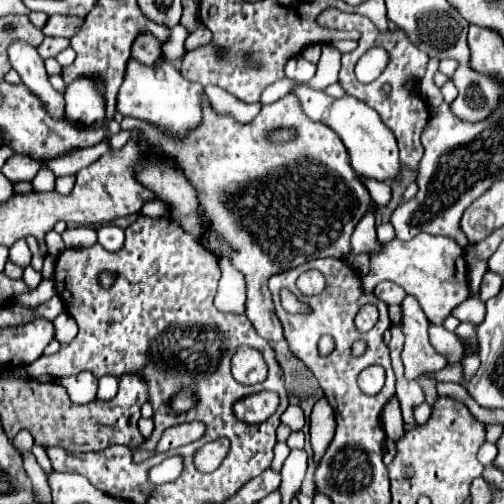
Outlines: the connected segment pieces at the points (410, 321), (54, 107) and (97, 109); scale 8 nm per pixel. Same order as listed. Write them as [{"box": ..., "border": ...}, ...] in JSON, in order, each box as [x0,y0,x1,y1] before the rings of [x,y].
[{"box":[402,295,448,381],"border":[[[410,295],[402,301],[402,331],[406,335],[402,363],[408,381],[418,379],[426,371],[440,371],[448,365],[448,359],[430,345],[426,315]]]},{"box":[8,41,64,117],"border":[[[12,41],[8,45],[8,57],[12,63],[12,69],[16,69],[22,77],[22,83],[28,85],[32,93],[36,93],[46,109],[54,113],[54,117],[62,117],[64,111],[64,99],[62,95],[48,83],[48,75],[44,69],[44,61],[38,55],[36,47],[26,41]]]},{"box":[66,79,104,125],"border":[[[76,79],[68,91],[66,99],[66,117],[78,125],[98,125],[104,119],[104,99],[100,87],[90,79]]]}]

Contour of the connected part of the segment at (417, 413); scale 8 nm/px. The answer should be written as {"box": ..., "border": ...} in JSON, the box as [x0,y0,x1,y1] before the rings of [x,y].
{"box":[412,403,432,425],"border":[[[420,403],[420,405],[416,405],[416,407],[412,409],[412,413],[414,413],[414,421],[416,421],[418,425],[422,425],[422,423],[428,421],[428,417],[430,417],[430,413],[432,413],[432,407],[430,407],[428,403]]]}

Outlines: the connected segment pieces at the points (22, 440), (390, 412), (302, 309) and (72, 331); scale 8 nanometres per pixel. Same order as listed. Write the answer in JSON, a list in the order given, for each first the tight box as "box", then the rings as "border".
[{"box":[14,429,34,449],"border":[[[22,429],[22,431],[14,437],[14,445],[16,445],[16,449],[32,449],[32,445],[34,445],[34,437],[30,435],[30,431]]]},{"box":[382,397,404,441],"border":[[[392,397],[386,403],[386,409],[382,409],[382,427],[386,431],[386,435],[394,441],[398,441],[404,433],[404,421],[402,421],[402,413],[400,413],[400,403],[396,397]]]},{"box":[281,290,310,313],"border":[[[281,290],[282,305],[285,310],[291,313],[308,313],[310,309],[301,301],[297,299],[289,290]]]},{"box":[53,311,78,343],"border":[[[66,311],[54,319],[53,325],[56,327],[54,329],[56,331],[54,339],[60,341],[60,343],[70,343],[78,333],[78,325],[74,321],[74,317]]]}]

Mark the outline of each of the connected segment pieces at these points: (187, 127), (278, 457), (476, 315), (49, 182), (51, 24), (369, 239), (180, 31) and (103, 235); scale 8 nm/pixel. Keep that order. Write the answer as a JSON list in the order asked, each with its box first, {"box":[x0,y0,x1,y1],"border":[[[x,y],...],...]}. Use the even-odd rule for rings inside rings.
[{"box":[116,59,204,141],"border":[[[130,59],[124,83],[118,91],[116,107],[124,117],[142,119],[150,125],[156,125],[166,133],[166,137],[182,141],[202,123],[202,93],[204,87],[200,83],[186,81],[182,73],[168,63],[163,63],[158,69]]]},{"box":[272,443,290,471],"border":[[[276,443],[276,447],[274,447],[274,461],[272,461],[272,469],[274,471],[280,471],[282,469],[288,453],[290,453],[290,449],[288,449],[286,443]]]},{"box":[452,297,486,323],"border":[[[468,297],[462,305],[458,305],[452,313],[458,321],[468,321],[468,323],[482,323],[482,317],[486,315],[486,305],[480,301],[480,297]]]},{"box":[32,169,56,191],"border":[[[40,169],[32,181],[34,191],[54,191],[54,179],[56,177],[48,169]]]},{"box":[42,15,82,37],"border":[[[54,15],[48,17],[46,25],[42,27],[44,37],[72,37],[82,27],[82,19],[78,17],[66,17],[66,15]]]},{"box":[352,213,378,253],"border":[[[366,213],[366,217],[362,217],[352,233],[352,253],[370,253],[372,249],[378,249],[376,241],[374,213]]]},{"box":[164,25,190,61],"border":[[[176,25],[176,27],[172,27],[172,35],[170,35],[170,39],[164,43],[164,55],[168,57],[168,59],[172,59],[172,61],[178,61],[178,59],[182,59],[184,57],[184,43],[186,43],[186,39],[188,39],[188,35],[190,35],[190,31],[186,29],[186,27],[182,27],[182,25]]]},{"box":[98,225,124,251],"border":[[[116,225],[98,227],[98,243],[108,251],[120,251],[124,245],[124,229]]]}]

